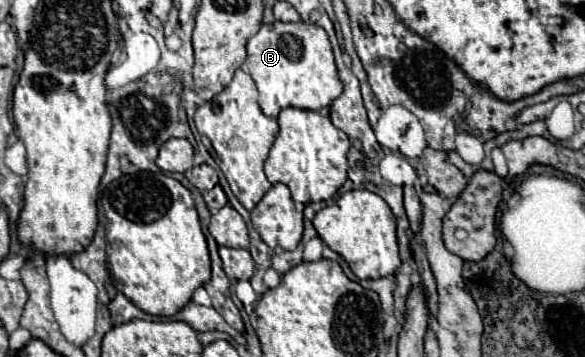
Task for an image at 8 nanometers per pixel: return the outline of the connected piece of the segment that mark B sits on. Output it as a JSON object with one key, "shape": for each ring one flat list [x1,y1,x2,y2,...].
{"shape":[[276,21,272,25,262,25,260,31,248,39,246,49,246,69,258,87,260,109,272,119,276,119,286,107,324,111,342,93,342,81,338,79,328,35,318,25,308,25,302,21]]}

